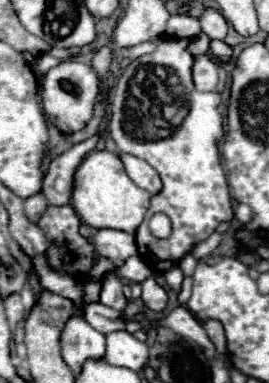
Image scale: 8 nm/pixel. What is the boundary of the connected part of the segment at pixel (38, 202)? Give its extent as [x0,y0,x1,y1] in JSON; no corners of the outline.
[25,192,49,222]

